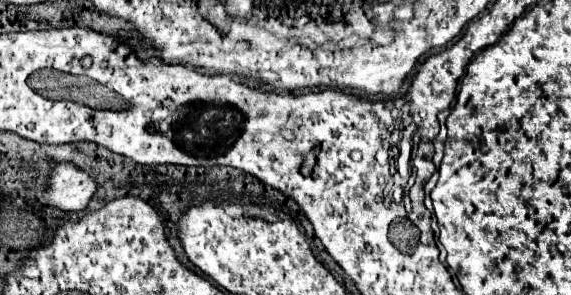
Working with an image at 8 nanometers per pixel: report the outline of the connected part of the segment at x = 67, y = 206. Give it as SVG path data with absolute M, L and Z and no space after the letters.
M59 163L51 173L51 185L43 193L47 205L61 211L83 211L95 193L95 181L73 163Z

